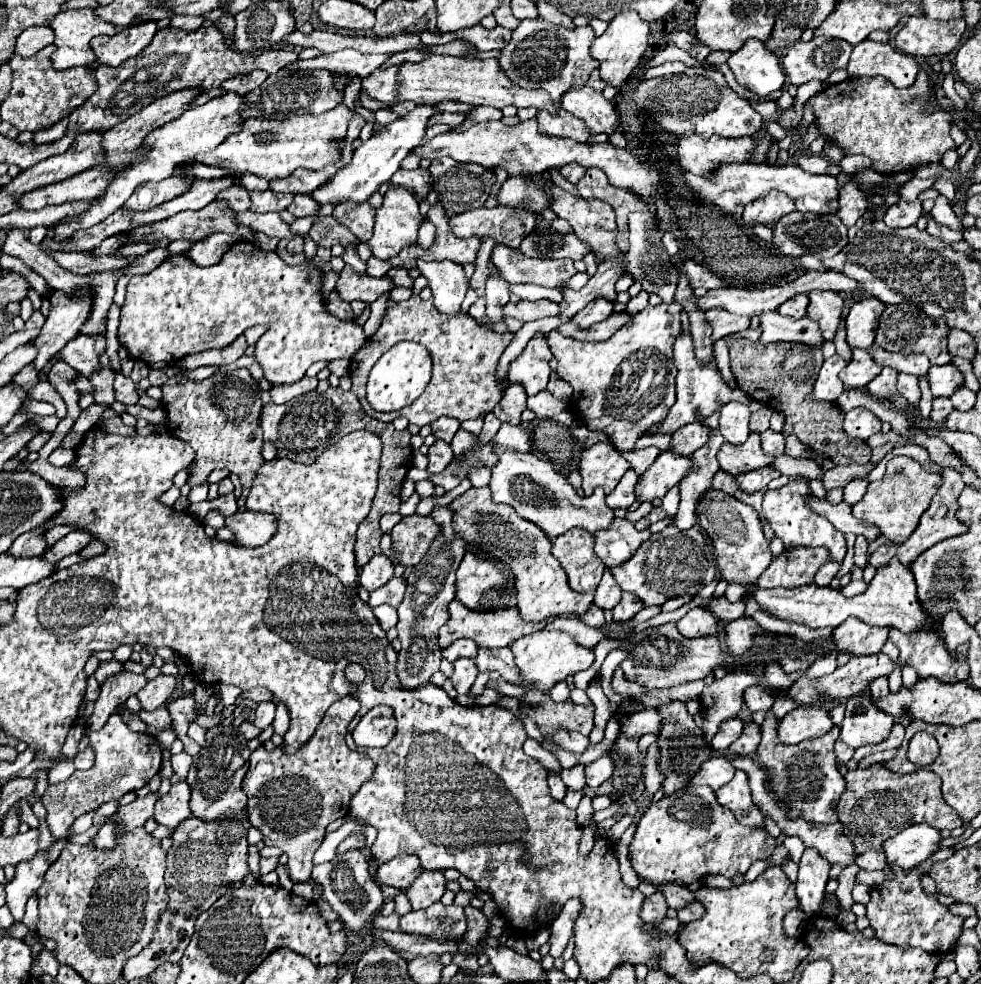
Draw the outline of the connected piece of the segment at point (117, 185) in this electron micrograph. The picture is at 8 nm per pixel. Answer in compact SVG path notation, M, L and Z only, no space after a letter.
M226 93L222 97L216 97L216 99L210 99L206 105L200 105L200 107L192 107L188 109L184 115L180 115L178 119L166 123L164 127L152 131L146 141L144 141L144 149L140 149L138 153L140 155L146 155L148 161L146 163L140 163L140 165L132 165L130 169L124 169L124 171L118 171L116 173L116 179L108 185L106 193L94 203L94 207L78 217L70 217L68 223L62 223L62 225L56 225L54 227L54 233L56 233L56 241L64 241L70 237L70 233L78 231L78 229L86 229L86 227L92 227L96 225L98 221L102 221L104 217L108 217L110 213L118 211L124 201L132 195L132 191L140 185L140 183L146 183L146 181L162 181L166 177L170 177L174 173L174 169L178 165L184 165L186 161L192 161L198 153L206 153L206 151L212 151L214 147L218 147L226 137L238 133L238 129L242 129L242 113L244 109L244 97L238 95L238 93Z

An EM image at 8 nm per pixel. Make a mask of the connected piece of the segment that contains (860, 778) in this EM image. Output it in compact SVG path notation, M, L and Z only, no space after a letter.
M874 763L866 769L854 769L844 775L846 791L836 801L836 815L846 829L846 837L852 841L856 851L856 865L866 871L876 871L886 867L886 857L882 853L882 841L886 837L898 835L916 823L928 823L934 829L956 829L962 827L958 813L946 805L940 791L940 777L928 769L914 771L910 775L898 775L884 765Z

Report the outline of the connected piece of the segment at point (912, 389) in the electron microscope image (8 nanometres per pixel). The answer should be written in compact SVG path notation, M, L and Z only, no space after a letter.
M900 373L898 375L898 383L896 383L898 391L902 393L902 397L906 397L908 403L916 405L920 401L920 387L918 387L918 377L914 375L906 375L906 373Z

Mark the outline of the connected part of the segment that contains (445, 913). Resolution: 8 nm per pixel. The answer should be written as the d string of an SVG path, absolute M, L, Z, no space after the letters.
M442 903L430 905L430 909L410 911L400 919L400 929L404 933L434 937L434 939L448 939L452 935L466 933L466 917L464 909L458 905L444 907Z

